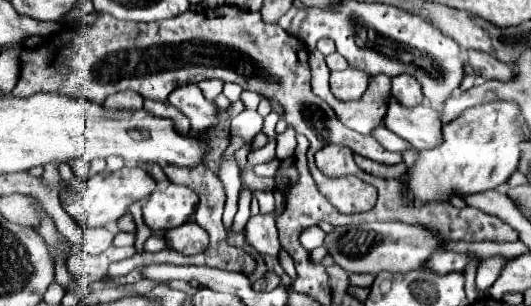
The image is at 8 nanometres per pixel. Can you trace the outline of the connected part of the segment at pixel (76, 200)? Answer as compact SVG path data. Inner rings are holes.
M122 167L118 171L102 171L80 185L68 185L60 193L60 201L64 211L70 217L74 217L80 225L104 227L108 223L118 221L124 213L128 213L128 207L134 201L146 199L154 191L154 187L156 181L148 171L142 171L140 167Z

